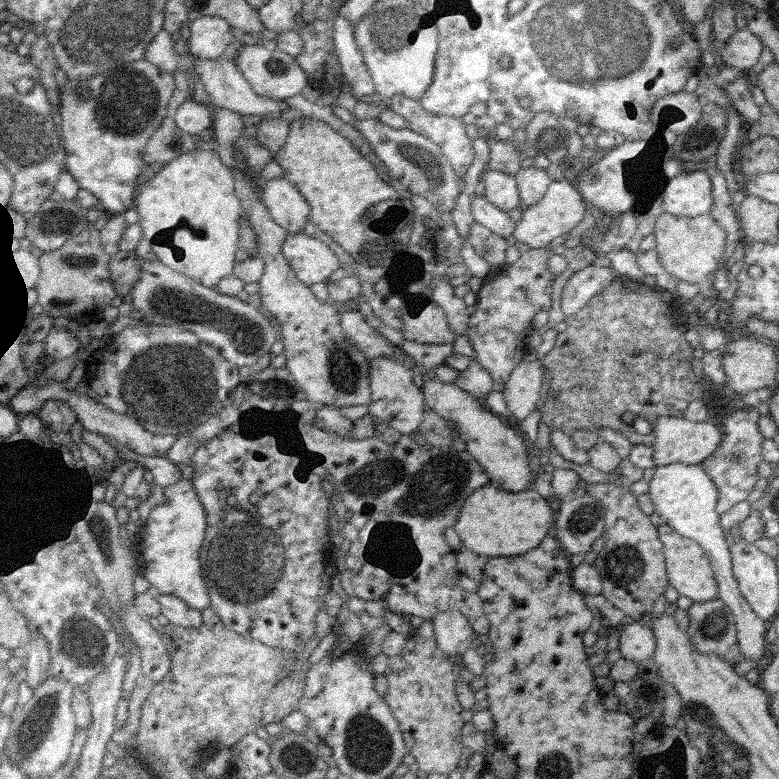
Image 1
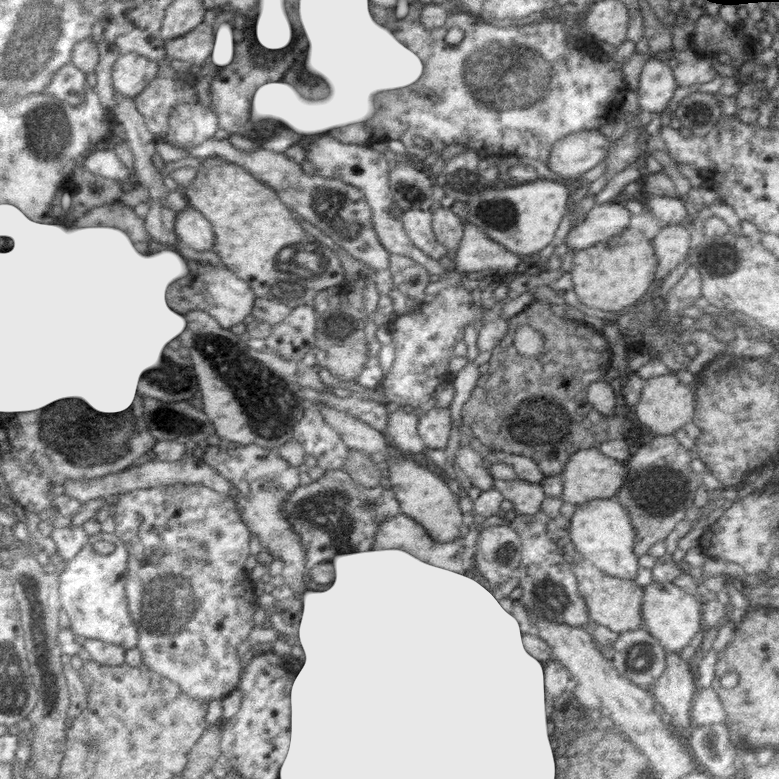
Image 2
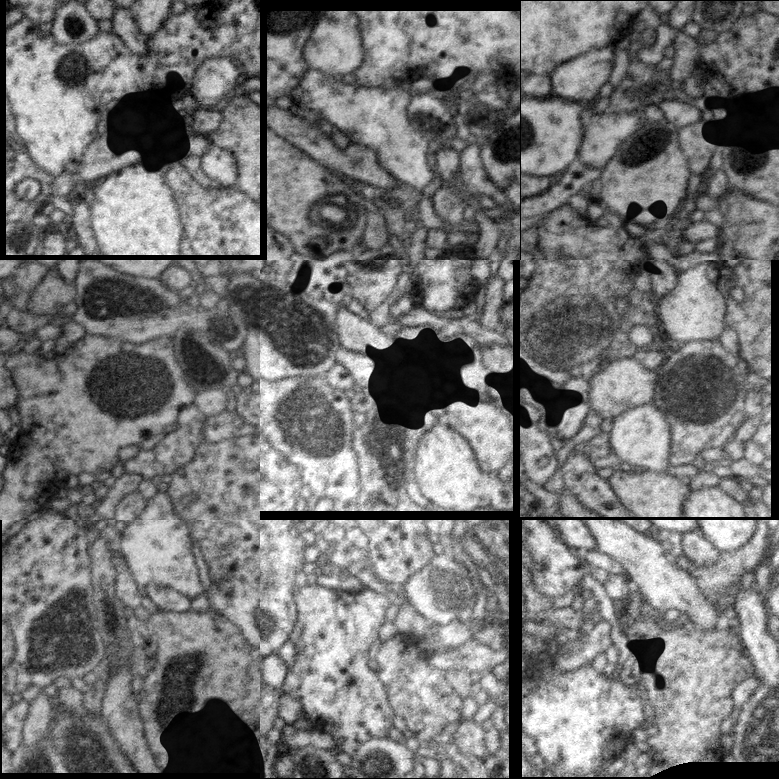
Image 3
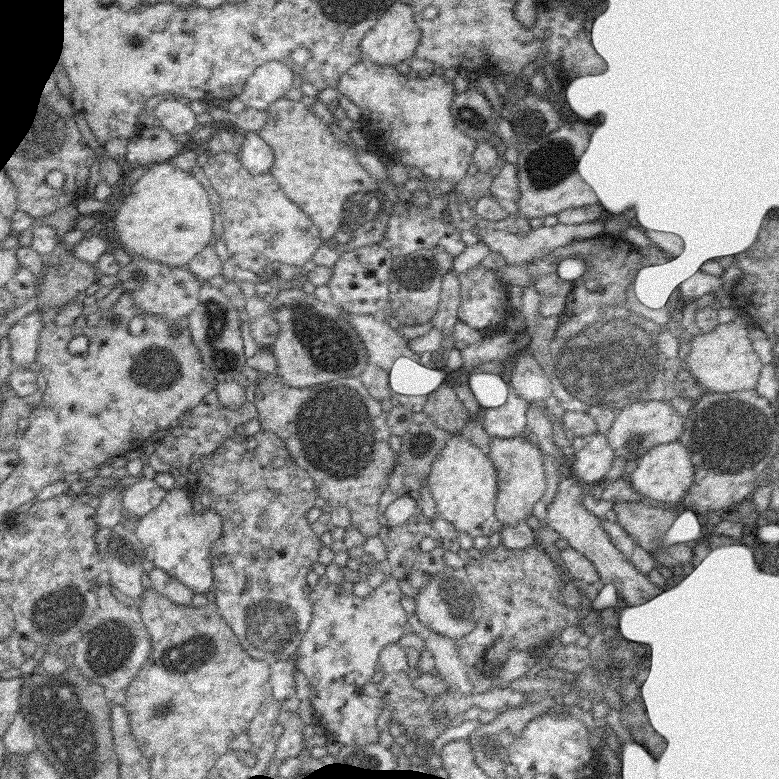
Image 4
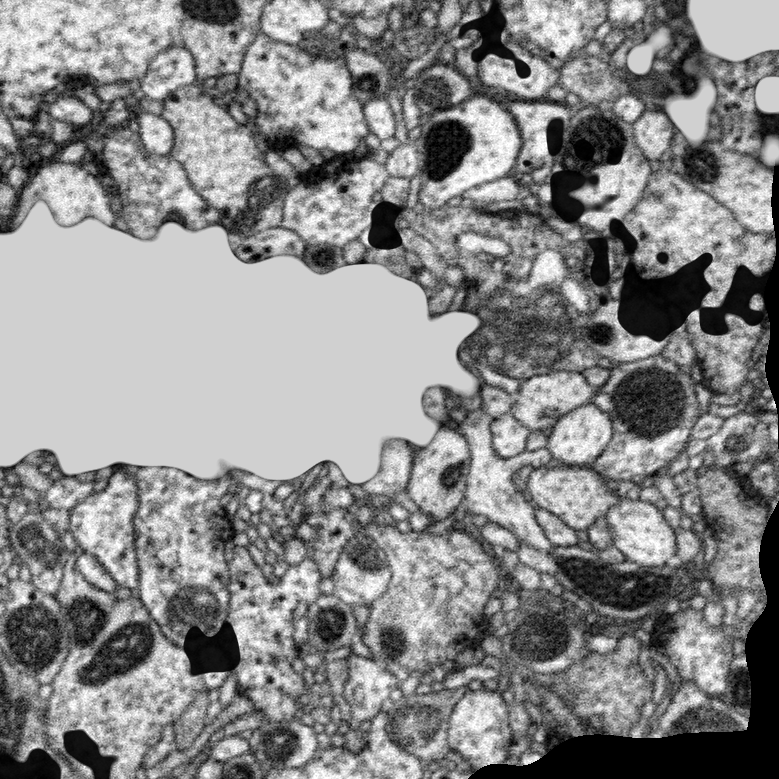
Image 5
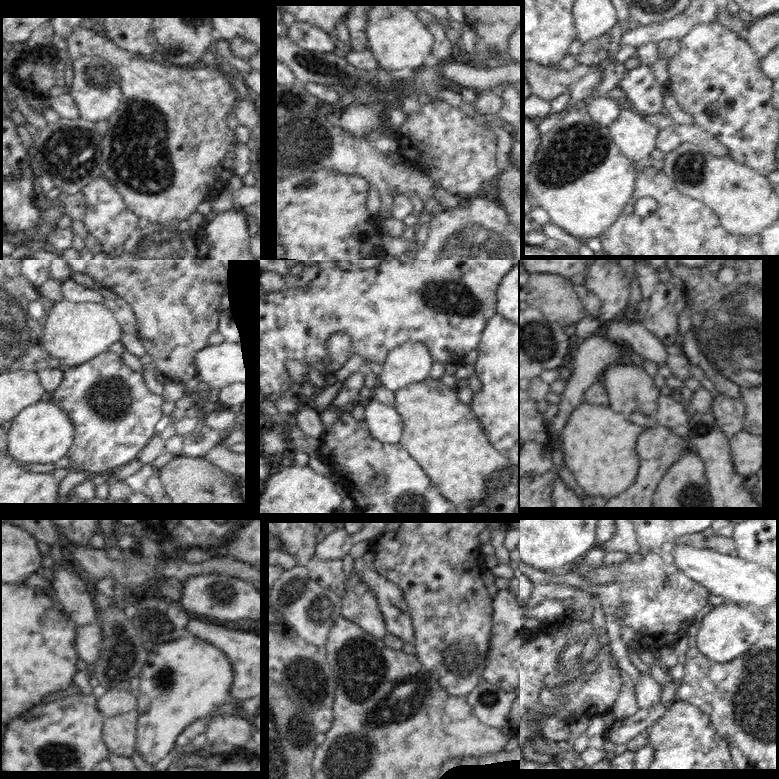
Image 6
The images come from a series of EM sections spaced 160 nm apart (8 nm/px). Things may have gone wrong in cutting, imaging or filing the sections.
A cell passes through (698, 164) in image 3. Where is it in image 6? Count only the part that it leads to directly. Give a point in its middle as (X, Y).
(636, 137)

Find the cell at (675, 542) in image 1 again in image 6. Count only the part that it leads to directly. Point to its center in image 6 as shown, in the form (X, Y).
(32, 497)

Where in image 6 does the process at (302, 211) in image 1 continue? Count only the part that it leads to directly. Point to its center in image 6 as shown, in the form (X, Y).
(384, 422)

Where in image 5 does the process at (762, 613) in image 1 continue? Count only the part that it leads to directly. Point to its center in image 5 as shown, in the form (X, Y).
(640, 530)

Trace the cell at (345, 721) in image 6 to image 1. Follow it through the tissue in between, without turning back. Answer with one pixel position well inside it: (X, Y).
(216, 691)

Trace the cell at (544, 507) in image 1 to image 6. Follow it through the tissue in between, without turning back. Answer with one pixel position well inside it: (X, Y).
(599, 445)

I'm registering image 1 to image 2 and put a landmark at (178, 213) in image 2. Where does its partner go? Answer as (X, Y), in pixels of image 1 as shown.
(254, 172)

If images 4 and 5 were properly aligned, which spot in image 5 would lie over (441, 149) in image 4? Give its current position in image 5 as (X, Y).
(351, 128)

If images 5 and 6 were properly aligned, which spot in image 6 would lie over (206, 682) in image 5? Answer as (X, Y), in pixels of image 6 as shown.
(486, 723)

